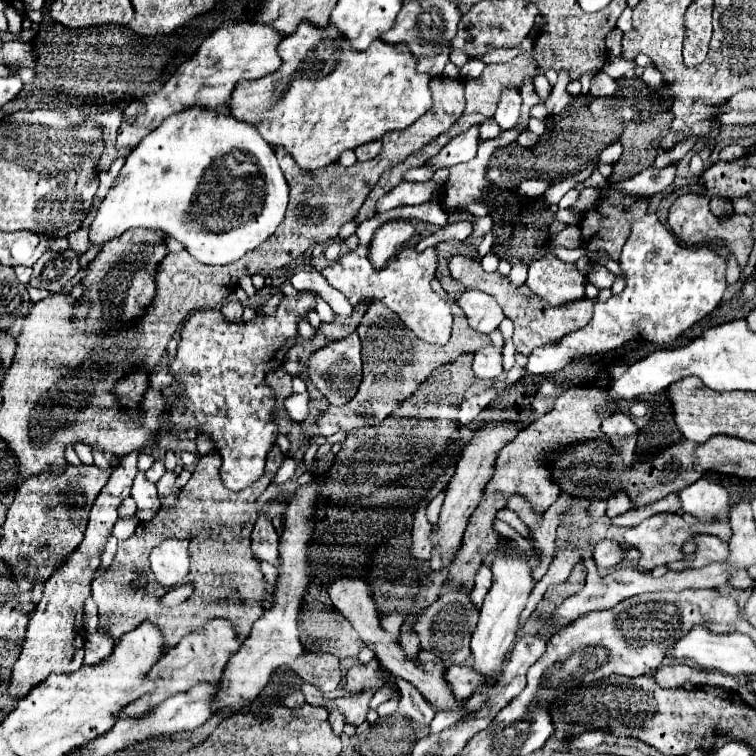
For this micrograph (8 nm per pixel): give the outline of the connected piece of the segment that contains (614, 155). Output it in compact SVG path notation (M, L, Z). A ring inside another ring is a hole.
M612 143L612 145L608 145L608 147L600 153L598 165L602 165L602 163L614 165L614 163L620 159L620 155L622 155L622 145L620 145L620 143Z

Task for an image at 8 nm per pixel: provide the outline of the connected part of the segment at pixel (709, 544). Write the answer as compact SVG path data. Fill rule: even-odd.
M706 533L694 535L692 539L698 541L698 549L696 549L692 567L706 567L710 563L728 563L728 559L730 559L728 543L720 541L714 535L706 535Z

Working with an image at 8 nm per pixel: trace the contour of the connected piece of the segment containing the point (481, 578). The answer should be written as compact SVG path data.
M482 565L482 569L478 571L478 575L476 575L476 585L474 585L476 589L470 593L476 601L476 605L482 605L484 603L484 597L486 597L486 593L490 591L490 587L492 587L492 571L490 571L490 567L488 565Z

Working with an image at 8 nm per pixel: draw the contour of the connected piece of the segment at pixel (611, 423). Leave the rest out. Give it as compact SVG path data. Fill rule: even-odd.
M618 411L618 413L614 413L614 417L606 417L606 421L602 423L602 431L610 437L626 439L626 437L638 433L638 425L626 413Z

